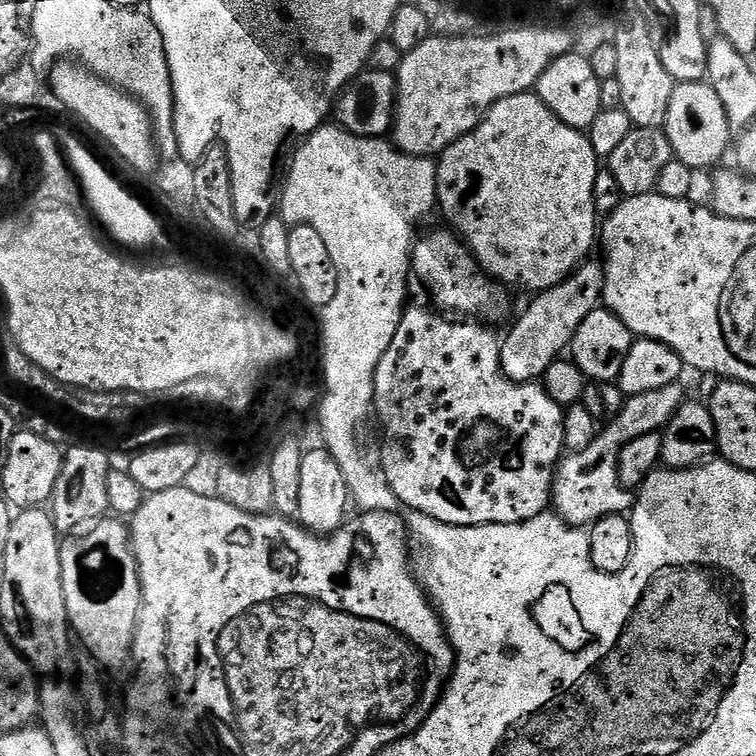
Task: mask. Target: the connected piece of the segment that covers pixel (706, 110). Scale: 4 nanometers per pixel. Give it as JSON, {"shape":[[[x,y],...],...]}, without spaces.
{"shape":[[[699,80],[689,84],[677,83],[674,94],[670,94],[670,110],[666,114],[663,130],[670,138],[673,157],[686,162],[686,166],[693,170],[715,169],[715,164],[727,152],[729,155],[734,140],[721,99],[708,82]]]}

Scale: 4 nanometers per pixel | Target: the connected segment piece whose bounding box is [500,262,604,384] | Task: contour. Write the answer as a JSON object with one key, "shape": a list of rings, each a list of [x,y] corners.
{"shape":[[[585,262],[567,276],[558,286],[539,293],[536,300],[520,316],[520,321],[503,337],[500,345],[500,365],[510,378],[519,384],[539,381],[555,360],[561,359],[560,352],[571,345],[578,326],[589,314],[601,307],[604,295],[603,263]]]}

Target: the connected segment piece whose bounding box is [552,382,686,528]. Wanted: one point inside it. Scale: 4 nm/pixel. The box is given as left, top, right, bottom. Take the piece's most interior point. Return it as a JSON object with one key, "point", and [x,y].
{"point":[586,487]}

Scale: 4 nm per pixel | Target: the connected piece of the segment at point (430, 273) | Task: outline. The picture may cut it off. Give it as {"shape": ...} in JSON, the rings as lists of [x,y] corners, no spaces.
{"shape":[[[451,231],[421,235],[412,245],[412,272],[428,287],[431,303],[448,314],[461,312],[464,318],[479,318],[484,322],[500,320],[508,312],[508,292],[505,285],[481,270],[475,256]]]}

